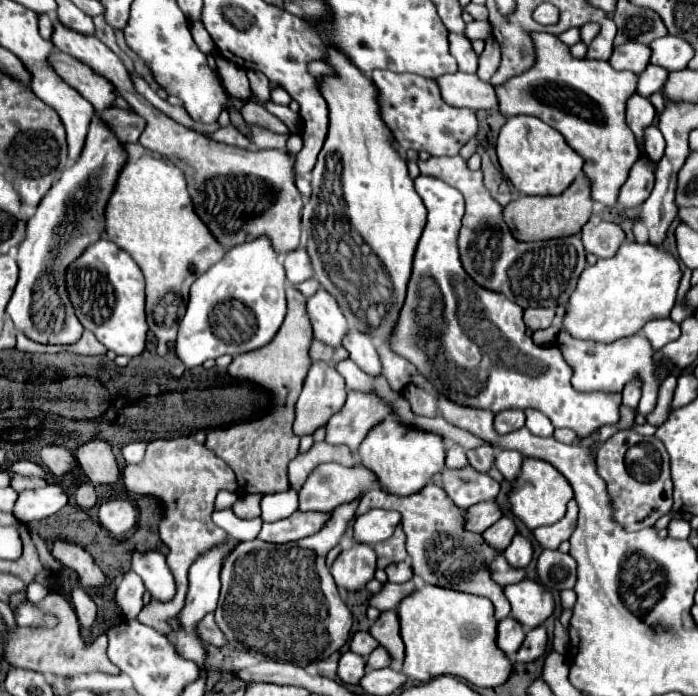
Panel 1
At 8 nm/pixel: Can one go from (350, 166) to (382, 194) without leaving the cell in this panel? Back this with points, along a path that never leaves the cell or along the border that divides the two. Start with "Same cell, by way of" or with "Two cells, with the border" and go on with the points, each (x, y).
Same cell, by way of (376, 186)

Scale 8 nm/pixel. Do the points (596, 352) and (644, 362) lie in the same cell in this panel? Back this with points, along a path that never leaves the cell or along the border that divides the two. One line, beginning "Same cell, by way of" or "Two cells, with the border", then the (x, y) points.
Same cell, by way of (620, 356)

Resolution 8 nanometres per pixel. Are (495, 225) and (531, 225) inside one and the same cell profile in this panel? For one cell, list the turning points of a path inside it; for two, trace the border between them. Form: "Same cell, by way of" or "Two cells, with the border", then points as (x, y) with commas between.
Two cells, with the border (504, 207), (503, 216), (505, 222), (515, 235), (515, 238), (518, 238), (520, 241), (538, 242), (572, 235), (579, 236)

